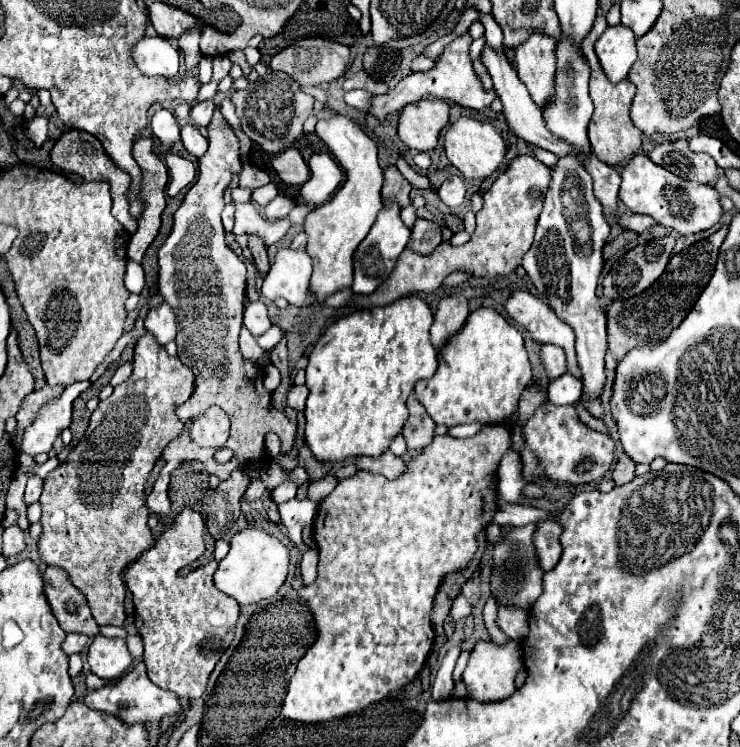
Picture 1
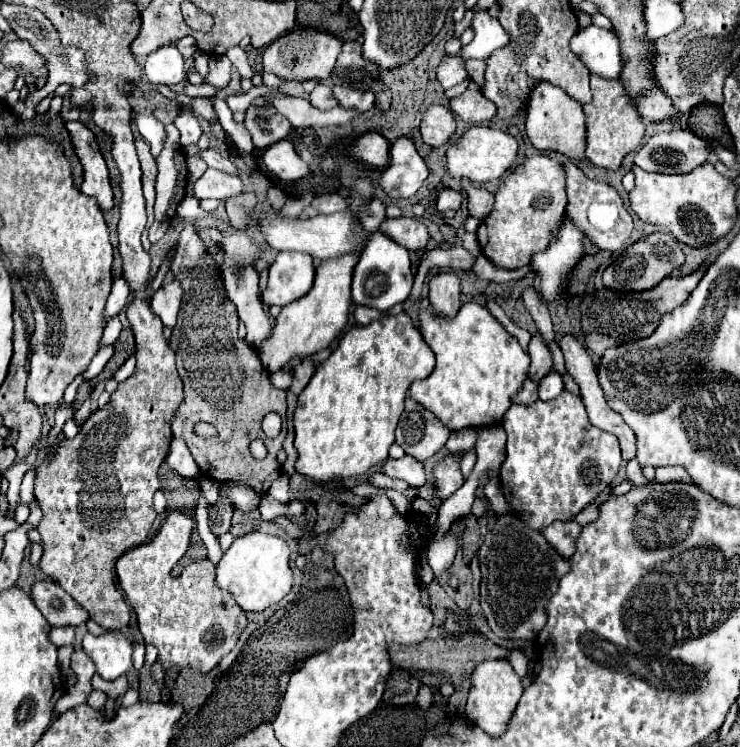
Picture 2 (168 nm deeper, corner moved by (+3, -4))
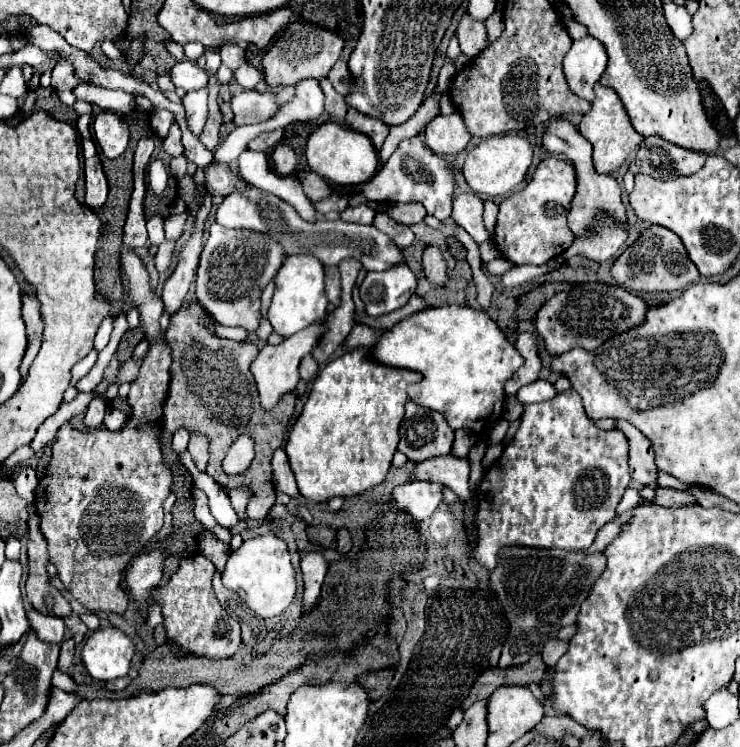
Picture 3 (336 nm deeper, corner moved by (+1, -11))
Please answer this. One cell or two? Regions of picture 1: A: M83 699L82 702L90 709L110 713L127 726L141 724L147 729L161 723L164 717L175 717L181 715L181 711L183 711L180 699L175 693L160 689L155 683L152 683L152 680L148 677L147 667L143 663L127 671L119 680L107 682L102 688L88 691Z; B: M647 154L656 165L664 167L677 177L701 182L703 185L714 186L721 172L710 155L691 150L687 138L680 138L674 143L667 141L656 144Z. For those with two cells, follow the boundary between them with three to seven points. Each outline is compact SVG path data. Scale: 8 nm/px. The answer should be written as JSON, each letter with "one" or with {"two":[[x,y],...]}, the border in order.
{"A":"one","B":"one"}

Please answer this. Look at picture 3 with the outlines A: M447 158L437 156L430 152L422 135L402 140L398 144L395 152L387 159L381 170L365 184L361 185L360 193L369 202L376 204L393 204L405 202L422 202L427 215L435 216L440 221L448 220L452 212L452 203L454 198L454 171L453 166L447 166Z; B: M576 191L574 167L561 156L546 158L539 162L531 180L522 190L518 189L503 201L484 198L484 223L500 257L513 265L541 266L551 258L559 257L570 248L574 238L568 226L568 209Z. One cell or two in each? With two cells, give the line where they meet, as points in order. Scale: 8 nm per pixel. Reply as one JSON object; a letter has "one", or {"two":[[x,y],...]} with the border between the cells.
{"A":"one","B":{"two":[[498,202],[497,216],[492,234]]}}

